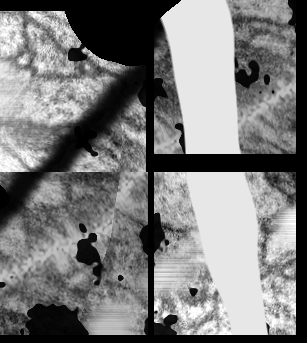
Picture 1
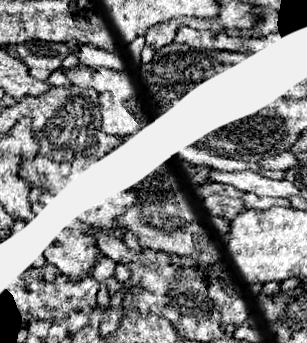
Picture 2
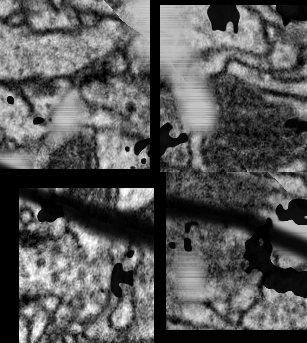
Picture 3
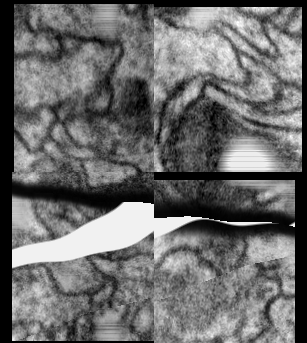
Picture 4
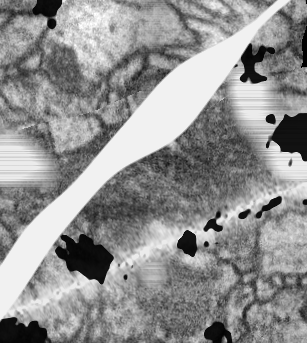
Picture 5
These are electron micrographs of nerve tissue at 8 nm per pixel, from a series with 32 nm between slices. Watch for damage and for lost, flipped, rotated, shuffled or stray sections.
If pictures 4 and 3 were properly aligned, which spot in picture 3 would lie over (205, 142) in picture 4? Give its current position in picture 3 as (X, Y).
(224, 113)

